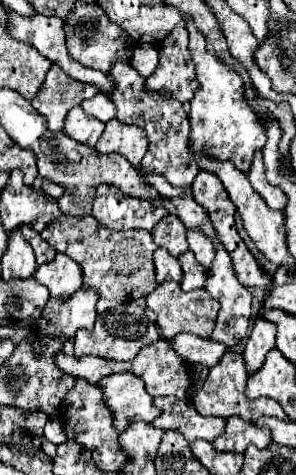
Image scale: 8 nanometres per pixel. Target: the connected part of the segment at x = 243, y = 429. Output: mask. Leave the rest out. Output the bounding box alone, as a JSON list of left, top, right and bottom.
[214,416,272,452]

